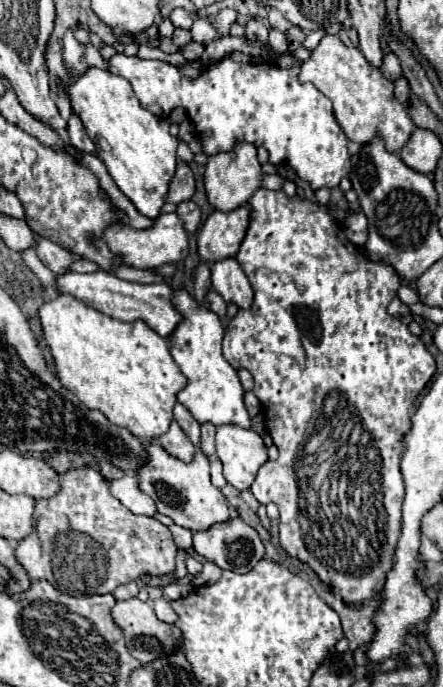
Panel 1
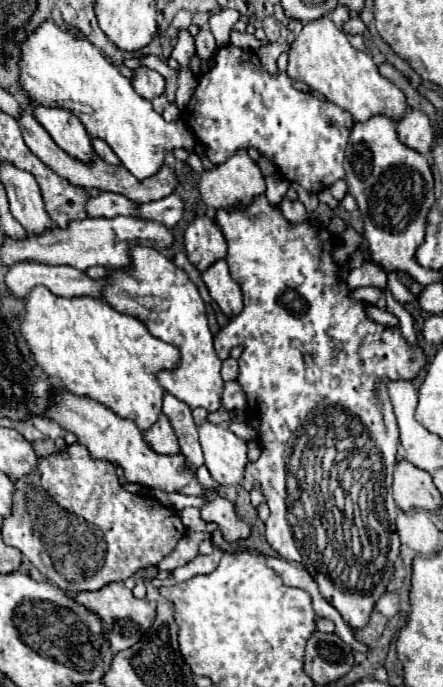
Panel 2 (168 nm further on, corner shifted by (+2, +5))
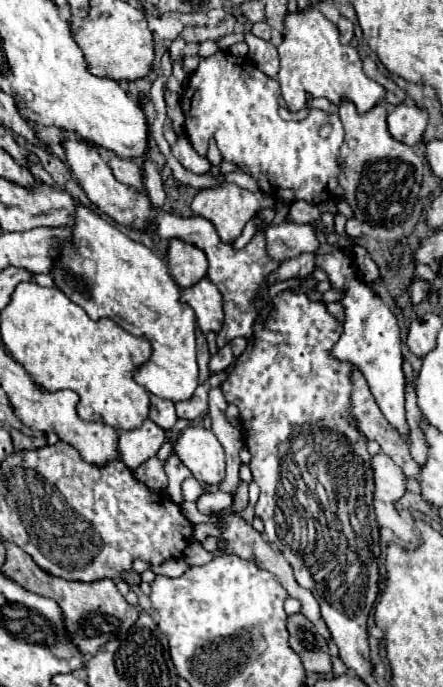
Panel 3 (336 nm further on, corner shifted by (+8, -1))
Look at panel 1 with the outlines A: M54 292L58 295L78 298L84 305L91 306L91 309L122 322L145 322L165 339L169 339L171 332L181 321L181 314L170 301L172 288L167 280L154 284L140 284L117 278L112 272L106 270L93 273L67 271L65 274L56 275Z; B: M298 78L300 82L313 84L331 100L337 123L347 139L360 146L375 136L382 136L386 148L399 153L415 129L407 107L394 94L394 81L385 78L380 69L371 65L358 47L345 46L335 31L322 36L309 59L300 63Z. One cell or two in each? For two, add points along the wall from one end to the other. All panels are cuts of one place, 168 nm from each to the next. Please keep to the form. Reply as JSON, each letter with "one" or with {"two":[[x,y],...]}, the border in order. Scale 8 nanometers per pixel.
{"A":"one","B":"one"}

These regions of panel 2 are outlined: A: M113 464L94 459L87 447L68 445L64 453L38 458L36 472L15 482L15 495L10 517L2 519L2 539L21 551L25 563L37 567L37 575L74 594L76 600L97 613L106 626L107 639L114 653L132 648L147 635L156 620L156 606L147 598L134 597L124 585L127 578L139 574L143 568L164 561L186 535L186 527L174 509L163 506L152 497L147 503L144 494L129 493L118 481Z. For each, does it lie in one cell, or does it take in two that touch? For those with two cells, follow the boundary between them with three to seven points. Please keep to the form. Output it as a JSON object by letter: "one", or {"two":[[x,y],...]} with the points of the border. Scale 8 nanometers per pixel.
{"A":{"two":[[122,582],[113,581],[95,591],[84,591],[74,594]]}}

